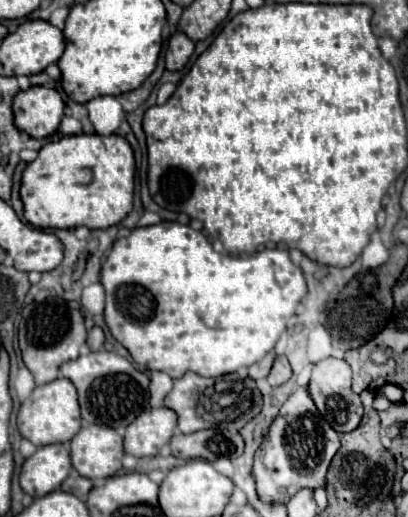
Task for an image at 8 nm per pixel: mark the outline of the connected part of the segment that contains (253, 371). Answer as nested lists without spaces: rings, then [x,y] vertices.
[[[271,351],[271,353],[267,353],[259,363],[255,363],[255,365],[251,365],[249,367],[249,375],[251,375],[251,379],[263,379],[263,377],[267,377],[269,375],[269,371],[271,371],[271,367],[273,367],[273,361],[275,361],[275,351]]]

